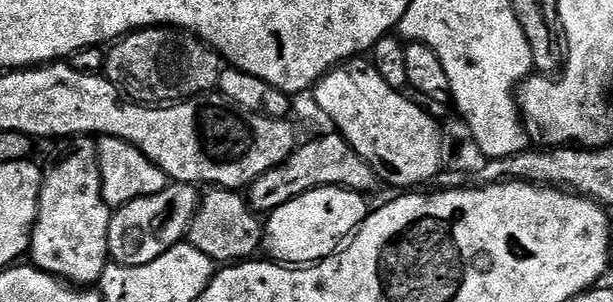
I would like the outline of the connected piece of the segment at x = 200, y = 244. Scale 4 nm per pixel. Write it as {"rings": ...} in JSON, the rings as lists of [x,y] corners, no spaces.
{"rings":[[[214,186],[199,195],[199,206],[196,207],[196,214],[187,232],[187,245],[210,256],[213,263],[235,264],[255,259],[259,255],[256,253],[261,253],[263,241],[264,227],[261,219],[248,205],[248,199],[241,191]]]}

